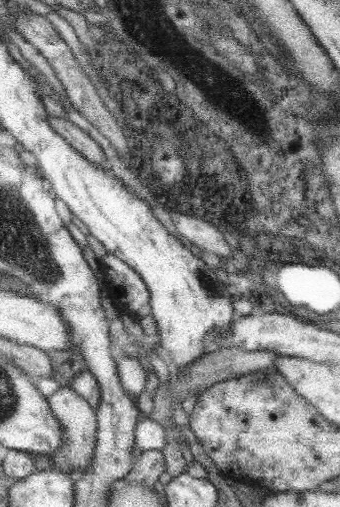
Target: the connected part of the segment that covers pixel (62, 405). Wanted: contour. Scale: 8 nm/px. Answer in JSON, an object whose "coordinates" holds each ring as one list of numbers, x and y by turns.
{"coordinates":[[70,386,59,388,47,399,50,401,57,419,64,427,64,448,60,448,57,453,48,455,49,459,53,462,51,468,58,472,67,472,67,474,76,477,84,475,84,472,91,468,95,455,96,441,98,441,99,419,97,409]]}

